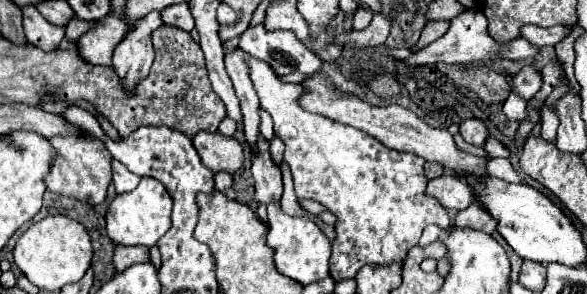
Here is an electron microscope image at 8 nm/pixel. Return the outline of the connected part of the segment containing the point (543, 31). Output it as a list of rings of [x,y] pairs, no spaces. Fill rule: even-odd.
[[[529,24],[521,30],[523,38],[527,38],[529,42],[539,44],[539,46],[555,46],[567,34],[569,34],[569,28],[565,24],[557,24],[557,26],[551,26],[551,28],[539,28],[539,26]]]

